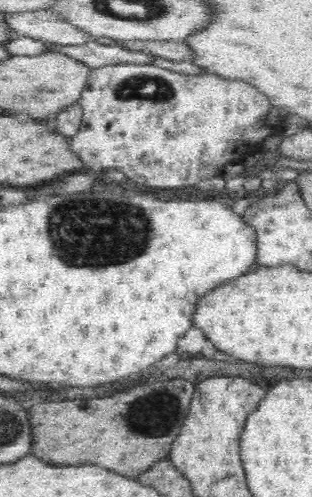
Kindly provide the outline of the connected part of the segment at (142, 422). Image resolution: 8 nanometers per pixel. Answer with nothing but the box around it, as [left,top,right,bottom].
[28,379,196,476]

